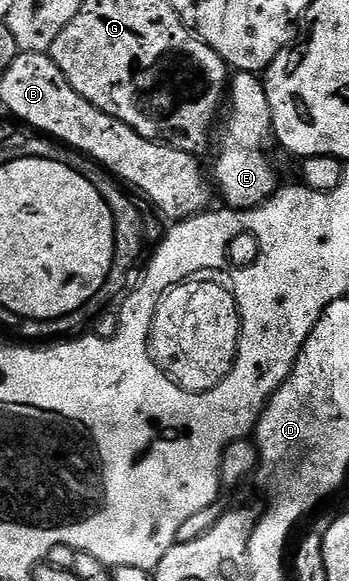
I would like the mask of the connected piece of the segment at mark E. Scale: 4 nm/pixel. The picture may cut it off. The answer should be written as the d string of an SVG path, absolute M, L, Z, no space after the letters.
M253 73L234 74L227 91L227 111L228 107L229 116L221 131L221 152L217 155L213 171L211 167L211 175L216 190L217 187L221 190L230 208L260 207L274 195L279 186L277 171L272 161L265 156L265 142L271 139L273 118L264 82Z

